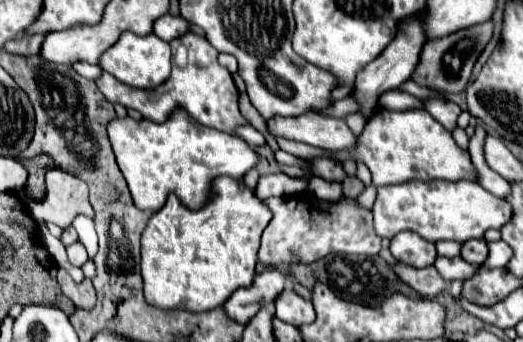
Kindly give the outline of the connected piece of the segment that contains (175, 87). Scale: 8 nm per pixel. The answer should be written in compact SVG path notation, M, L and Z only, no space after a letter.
M188 31L172 43L172 75L170 79L156 89L134 89L120 83L110 73L102 73L100 81L96 81L98 89L110 103L120 103L126 109L136 109L144 119L162 123L166 121L174 109L184 109L190 117L206 127L214 127L226 133L234 133L234 127L246 125L248 121L238 111L238 91L232 81L228 69L218 63L218 51L198 33Z

